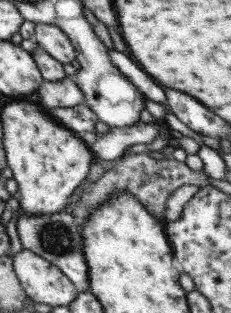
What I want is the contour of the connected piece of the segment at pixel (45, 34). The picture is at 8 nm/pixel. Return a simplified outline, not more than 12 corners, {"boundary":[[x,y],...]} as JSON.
{"boundary":[[34,23],[31,40],[62,66],[74,65],[70,38]]}

